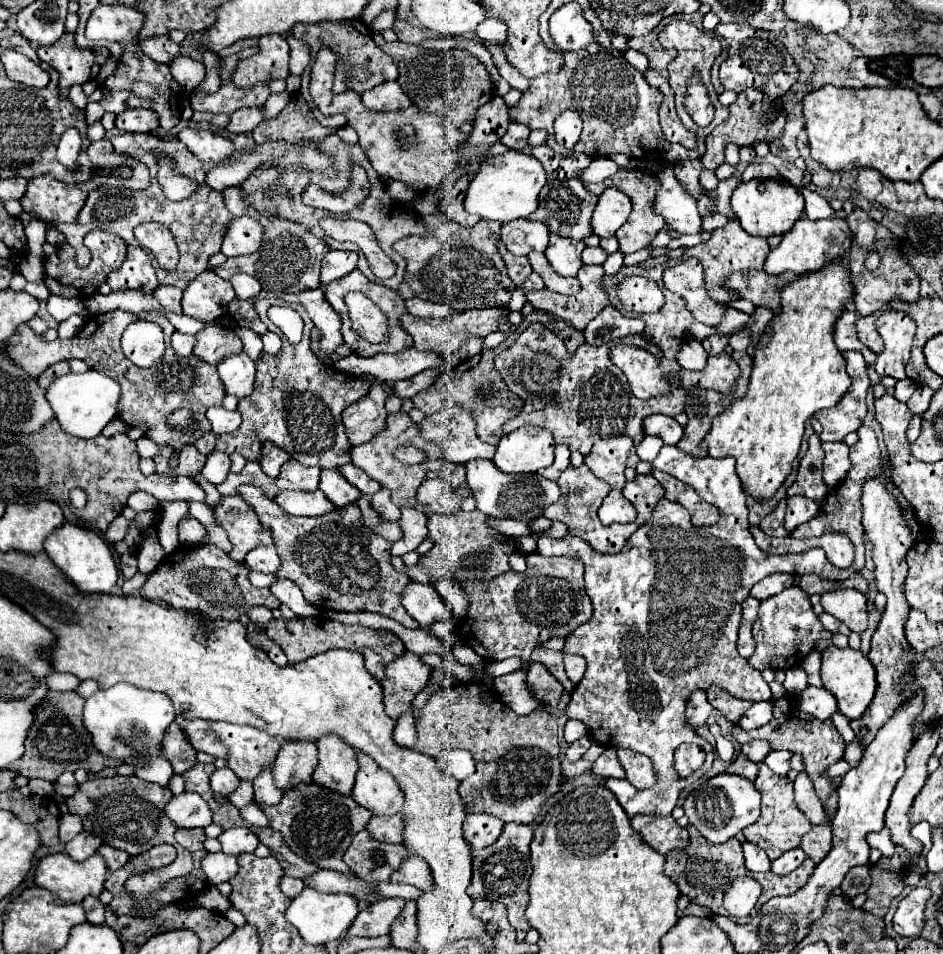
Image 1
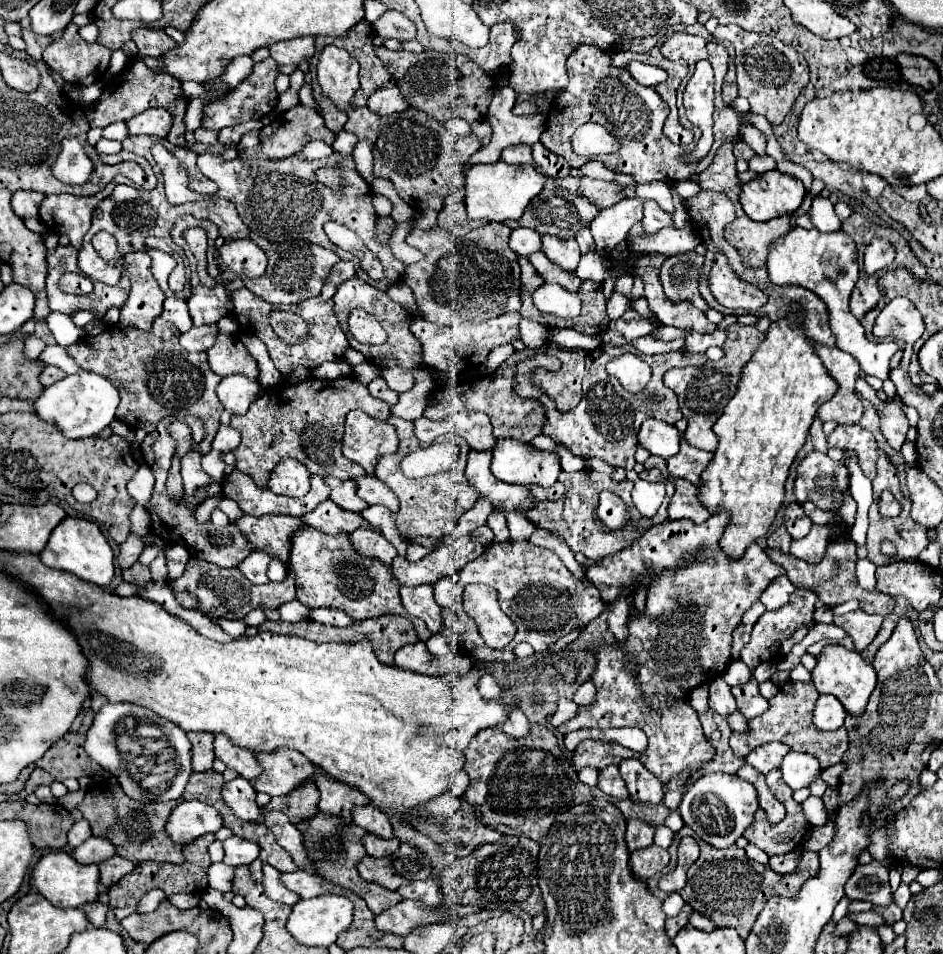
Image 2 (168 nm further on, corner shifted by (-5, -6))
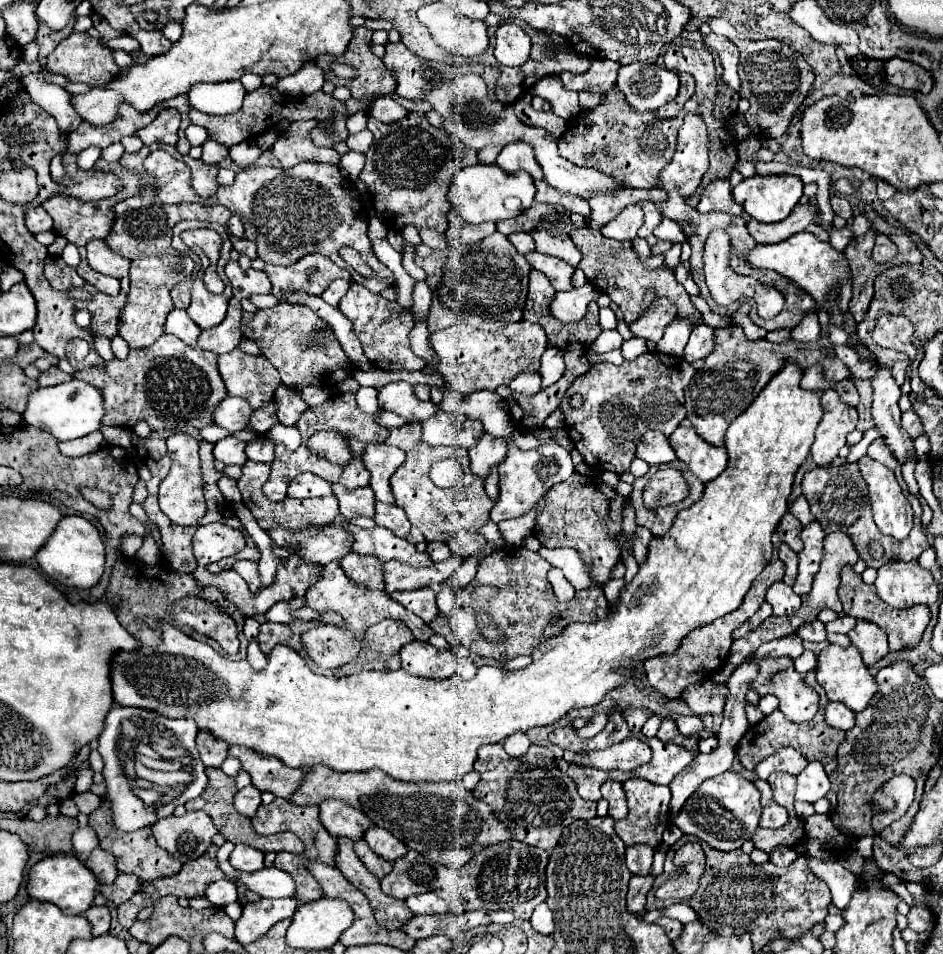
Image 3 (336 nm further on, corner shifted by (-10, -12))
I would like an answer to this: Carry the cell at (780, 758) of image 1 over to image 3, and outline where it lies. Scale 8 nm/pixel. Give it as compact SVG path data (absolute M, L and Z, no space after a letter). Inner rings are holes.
M809 762L803 772L797 774L797 790L795 790L795 800L803 802L815 802L823 796L827 796L831 784L829 776L823 770L823 764L819 762Z

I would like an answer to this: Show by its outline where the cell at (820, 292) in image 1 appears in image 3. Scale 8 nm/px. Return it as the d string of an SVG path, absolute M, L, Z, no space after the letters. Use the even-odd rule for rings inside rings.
M787 360L783 364L781 370L777 370L773 374L773 378L767 382L767 386L759 392L759 396L753 400L753 404L739 414L727 428L725 432L725 450L729 456L727 468L711 482L705 484L705 490L701 494L701 498L691 506L685 508L677 514L675 524L671 526L671 532L663 538L655 538L649 544L649 554L647 554L647 562L639 566L639 572L635 574L635 578L621 590L619 602L617 602L617 610L611 610L607 614L607 618L593 622L593 624L569 624L567 630L563 630L561 636L549 638L545 640L545 644L539 644L539 648L535 648L535 652L531 654L533 662L523 668L523 670L499 670L493 666L481 666L477 670L477 674L471 680L463 680L459 674L453 674L451 678L445 680L431 680L431 678L419 678L419 676L411 676L407 674L407 670L399 668L399 670L389 670L389 672L377 672L377 670L363 670L351 676L343 676L343 678L335 678L335 676L317 676L309 670L307 662L303 660L301 654L297 654L291 646L279 644L275 646L269 654L267 654L267 666L263 670L255 670L247 660L229 660L223 658L221 654L217 654L209 644L205 642L197 642L191 636L183 634L181 630L173 628L167 622L159 622L157 630L161 632L161 644L159 646L139 646L137 650L125 652L119 650L113 660L111 660L111 684L113 684L113 702L119 706L135 706L135 708L145 708L151 712L157 712L165 718L193 718L199 730L209 730L217 740L223 740L227 744L237 744L237 746L245 746L253 752L259 752L263 756L275 756L279 758L283 764L291 766L291 768L303 768L303 766L311 766L311 764L323 764L329 766L335 772L369 772L373 768L383 770L387 776L391 776L393 780L401 780L401 782L453 782L453 780L461 780L465 774L473 772L473 762L475 762L475 752L479 750L479 746L483 744L495 744L495 742L503 742L509 734L513 732L525 732L533 726L547 726L553 724L555 720L563 718L571 708L583 708L583 706L593 706L599 704L603 700L603 696L625 684L629 680L629 676L633 674L635 666L639 662L643 662L645 658L651 656L659 656L659 654L667 654L673 652L681 638L691 632L693 628L705 626L709 622L713 622L719 616L725 616L729 612L733 612L735 608L739 608L739 604L743 602L743 596L747 594L747 590L751 588L753 580L761 574L761 570L769 564L771 560L771 534L777 528L779 520L783 518L783 514L787 512L787 500L791 494L791 484L793 484L793 476L797 472L797 468L805 462L809 448L813 444L813 434L815 428L819 424L819 420L823 418L823 406L821 406L821 392L815 390L803 390L799 386L803 378L803 370L799 366L795 366L791 360Z

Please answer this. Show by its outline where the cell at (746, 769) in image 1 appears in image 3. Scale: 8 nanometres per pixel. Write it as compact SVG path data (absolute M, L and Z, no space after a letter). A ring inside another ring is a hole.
M753 780L753 784L757 786L757 790L761 792L761 804L763 804L763 816L761 816L761 828L781 828L787 824L789 814L783 806L775 804L773 800L773 792L769 782L763 780Z

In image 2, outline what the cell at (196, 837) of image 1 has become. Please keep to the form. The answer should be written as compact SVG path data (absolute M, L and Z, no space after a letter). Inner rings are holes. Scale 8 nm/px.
M206 834L200 836L196 842L190 842L184 846L184 858L186 862L176 866L176 864L160 864L160 862L142 862L134 868L134 872L130 872L126 878L122 878L118 884L114 884L108 890L108 898L110 898L110 906L116 914L116 920L122 920L126 916L130 916L132 912L136 912L136 904L138 900L150 890L150 888L160 888L166 892L166 896L184 892L184 894L196 894L200 896L206 888L208 888L208 878L206 872L210 868L210 856L208 856L208 846L214 842L214 834Z

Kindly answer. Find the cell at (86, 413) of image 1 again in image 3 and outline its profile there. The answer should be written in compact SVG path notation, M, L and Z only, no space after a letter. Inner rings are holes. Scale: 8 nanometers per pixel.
M71 380L49 388L39 388L29 396L27 410L23 412L25 424L31 424L39 430L53 434L57 440L75 440L87 436L101 428L105 416L105 404L99 388L91 386L85 380Z

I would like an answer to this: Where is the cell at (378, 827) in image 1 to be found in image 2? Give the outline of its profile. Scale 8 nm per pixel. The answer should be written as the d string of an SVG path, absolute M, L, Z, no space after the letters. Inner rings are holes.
M364 834L362 838L362 844L366 848L366 854L368 856L374 856L374 858L384 858L384 856L390 856L398 846L398 838L394 840L384 840L384 838L378 838L374 834Z

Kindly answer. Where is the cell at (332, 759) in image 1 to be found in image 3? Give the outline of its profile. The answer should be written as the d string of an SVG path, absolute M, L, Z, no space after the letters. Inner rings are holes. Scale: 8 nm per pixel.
M327 798L319 806L321 824L331 836L345 836L351 840L361 840L363 832L373 824L361 810L351 810L343 800Z

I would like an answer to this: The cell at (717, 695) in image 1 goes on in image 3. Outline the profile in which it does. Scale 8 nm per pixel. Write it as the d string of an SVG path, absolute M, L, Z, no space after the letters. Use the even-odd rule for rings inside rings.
M711 682L703 684L693 684L687 688L687 692L681 694L685 698L687 706L693 710L693 714L723 714L725 700L727 700L727 686L715 686Z

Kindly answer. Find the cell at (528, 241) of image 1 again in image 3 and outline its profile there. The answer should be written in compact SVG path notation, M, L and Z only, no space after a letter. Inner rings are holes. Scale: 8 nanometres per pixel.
M525 232L511 234L511 236L509 236L509 242L517 248L519 254L529 254L529 252L535 250L535 242L531 240L531 234L525 234Z

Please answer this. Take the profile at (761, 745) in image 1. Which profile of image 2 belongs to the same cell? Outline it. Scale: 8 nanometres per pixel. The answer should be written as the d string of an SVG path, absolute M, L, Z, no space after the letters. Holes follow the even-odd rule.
M770 742L770 744L762 744L758 746L754 752L748 754L746 762L750 766L754 766L758 772L768 774L772 768L778 768L782 758L790 752L790 748L782 742Z

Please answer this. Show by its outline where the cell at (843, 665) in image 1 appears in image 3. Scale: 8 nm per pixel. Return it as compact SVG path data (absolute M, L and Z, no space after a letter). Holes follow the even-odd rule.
M827 646L819 656L817 656L817 682L825 688L827 698L831 702L841 702L853 712L863 712L867 704L871 702L873 694L877 692L877 682L869 674L867 666L863 664L859 650L855 646L841 648L841 646Z

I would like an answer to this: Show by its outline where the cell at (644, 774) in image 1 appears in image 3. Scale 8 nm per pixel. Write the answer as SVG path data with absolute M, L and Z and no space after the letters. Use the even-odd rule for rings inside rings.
M629 778L627 782L623 782L625 794L627 794L627 802L629 802L629 814L623 820L615 822L615 832L619 834L621 840L625 840L627 846L631 844L649 844L649 846L659 846L661 844L661 834L663 830L671 824L669 820L669 786L657 786L651 784L643 778Z

